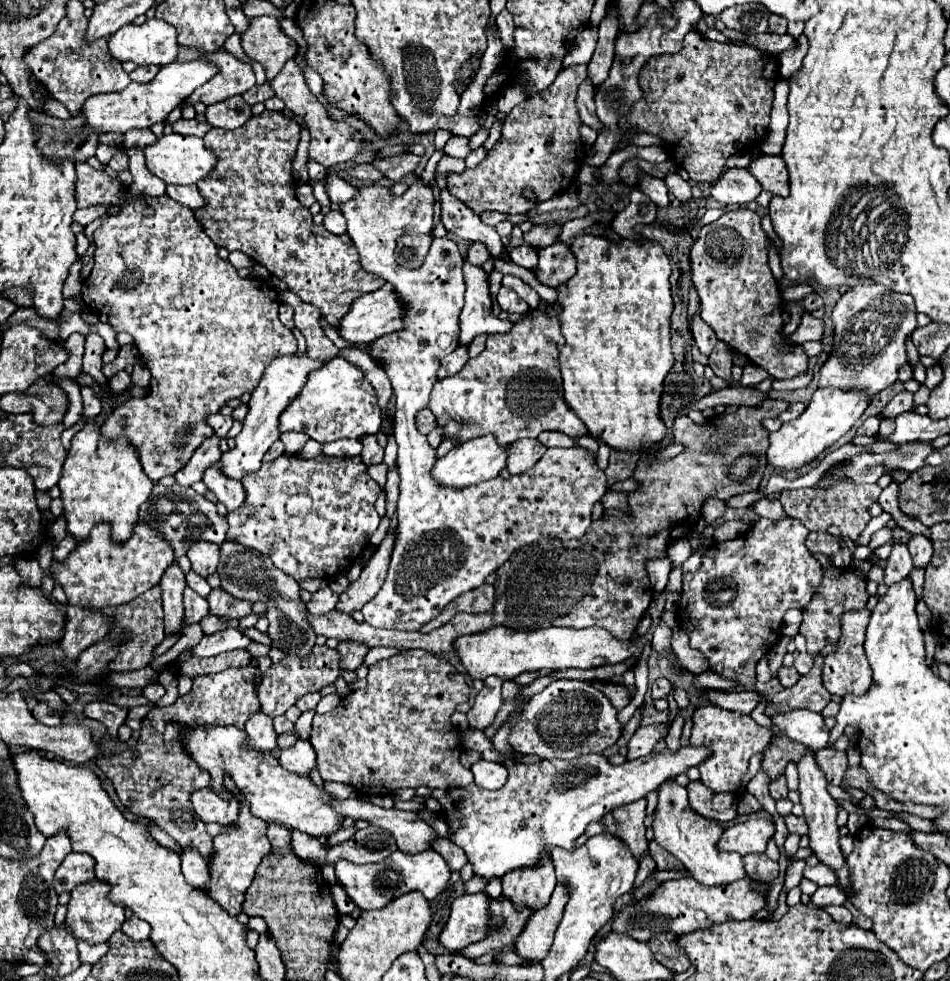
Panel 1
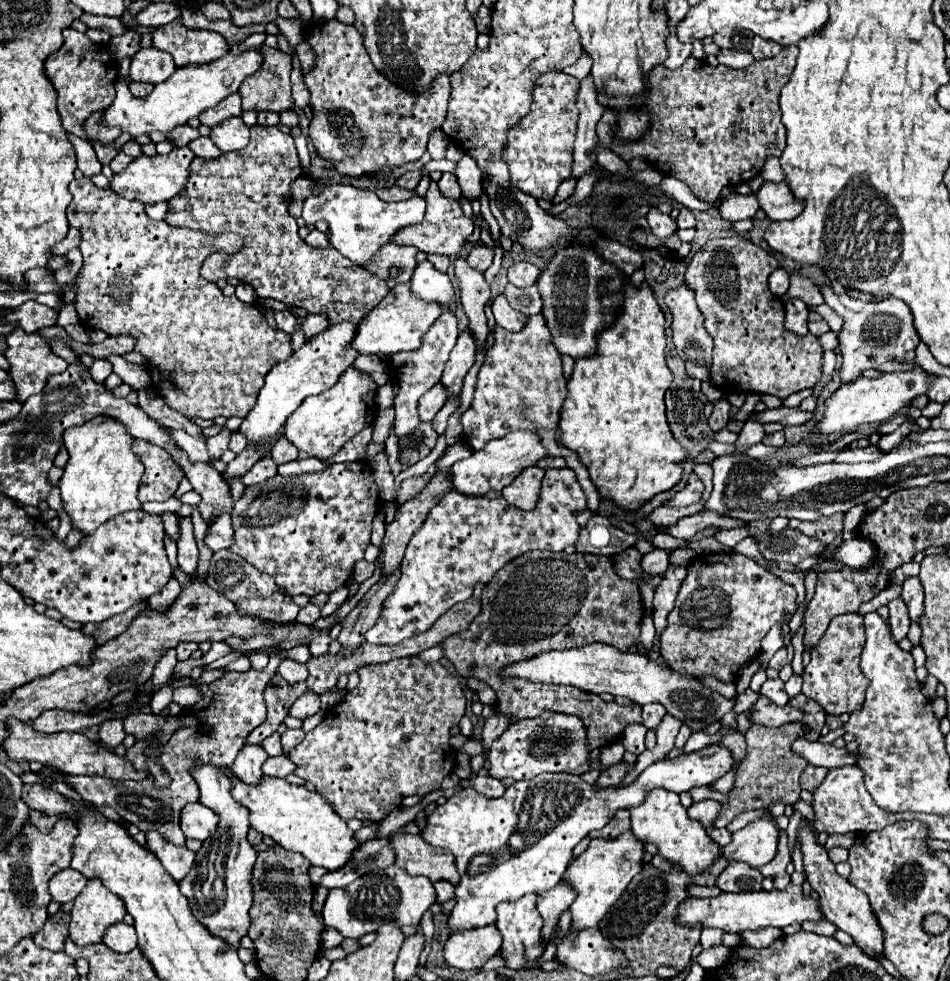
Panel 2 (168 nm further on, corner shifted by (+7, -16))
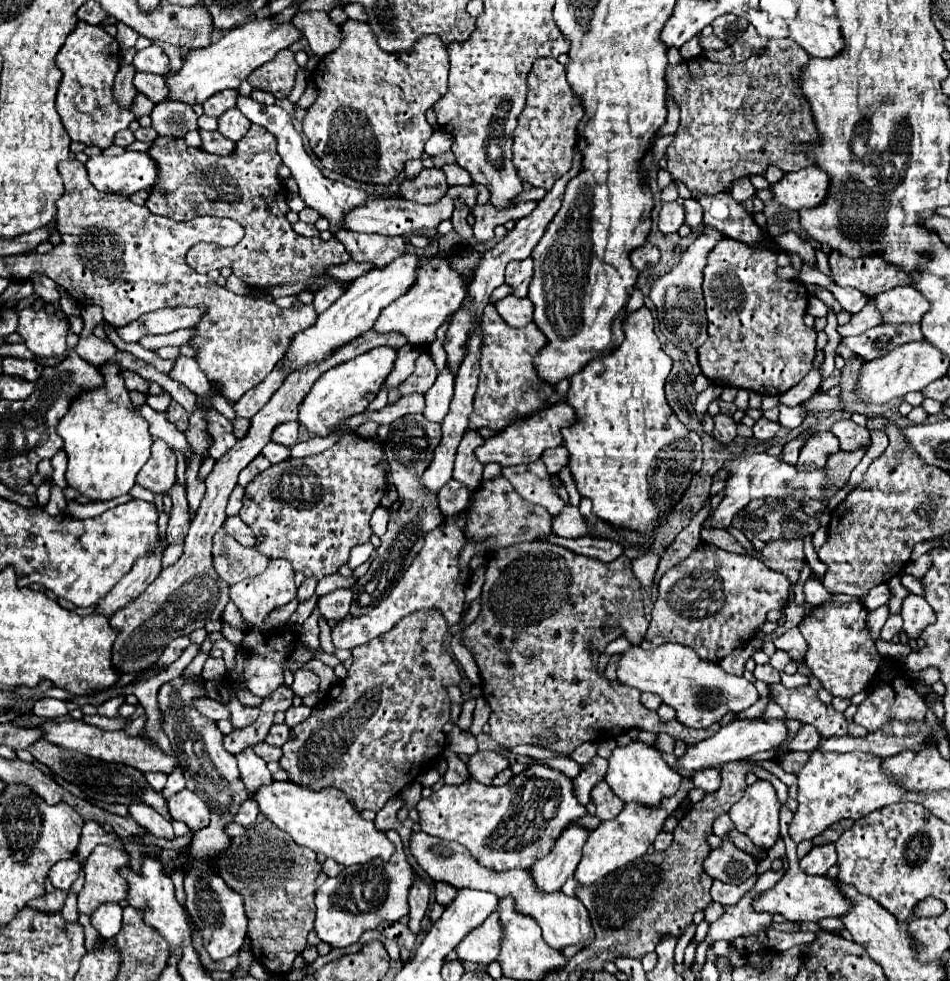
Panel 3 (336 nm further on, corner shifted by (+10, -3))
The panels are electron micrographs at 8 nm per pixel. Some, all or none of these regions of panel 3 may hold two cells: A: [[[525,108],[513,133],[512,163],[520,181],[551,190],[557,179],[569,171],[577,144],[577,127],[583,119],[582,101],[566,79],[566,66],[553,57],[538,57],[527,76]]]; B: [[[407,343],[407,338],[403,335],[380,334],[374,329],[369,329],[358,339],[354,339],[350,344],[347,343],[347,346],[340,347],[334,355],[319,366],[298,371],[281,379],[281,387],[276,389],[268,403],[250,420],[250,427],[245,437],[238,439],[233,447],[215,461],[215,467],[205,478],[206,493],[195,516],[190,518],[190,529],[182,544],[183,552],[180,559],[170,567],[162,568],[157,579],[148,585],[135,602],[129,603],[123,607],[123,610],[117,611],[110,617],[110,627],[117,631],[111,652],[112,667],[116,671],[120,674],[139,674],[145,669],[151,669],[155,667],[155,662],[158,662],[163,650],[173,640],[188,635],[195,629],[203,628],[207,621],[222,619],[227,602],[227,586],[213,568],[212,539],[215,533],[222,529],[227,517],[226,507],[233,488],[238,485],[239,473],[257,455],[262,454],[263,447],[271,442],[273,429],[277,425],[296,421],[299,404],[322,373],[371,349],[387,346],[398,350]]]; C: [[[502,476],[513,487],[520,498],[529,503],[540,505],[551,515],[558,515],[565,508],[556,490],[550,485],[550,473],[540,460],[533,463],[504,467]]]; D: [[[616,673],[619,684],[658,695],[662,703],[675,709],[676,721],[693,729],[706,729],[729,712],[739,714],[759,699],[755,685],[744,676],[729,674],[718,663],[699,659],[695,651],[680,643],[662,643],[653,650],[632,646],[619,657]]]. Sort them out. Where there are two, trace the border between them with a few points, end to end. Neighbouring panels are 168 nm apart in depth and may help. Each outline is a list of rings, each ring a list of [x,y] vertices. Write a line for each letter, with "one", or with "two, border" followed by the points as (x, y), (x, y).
A: one
B: one
C: one
D: one

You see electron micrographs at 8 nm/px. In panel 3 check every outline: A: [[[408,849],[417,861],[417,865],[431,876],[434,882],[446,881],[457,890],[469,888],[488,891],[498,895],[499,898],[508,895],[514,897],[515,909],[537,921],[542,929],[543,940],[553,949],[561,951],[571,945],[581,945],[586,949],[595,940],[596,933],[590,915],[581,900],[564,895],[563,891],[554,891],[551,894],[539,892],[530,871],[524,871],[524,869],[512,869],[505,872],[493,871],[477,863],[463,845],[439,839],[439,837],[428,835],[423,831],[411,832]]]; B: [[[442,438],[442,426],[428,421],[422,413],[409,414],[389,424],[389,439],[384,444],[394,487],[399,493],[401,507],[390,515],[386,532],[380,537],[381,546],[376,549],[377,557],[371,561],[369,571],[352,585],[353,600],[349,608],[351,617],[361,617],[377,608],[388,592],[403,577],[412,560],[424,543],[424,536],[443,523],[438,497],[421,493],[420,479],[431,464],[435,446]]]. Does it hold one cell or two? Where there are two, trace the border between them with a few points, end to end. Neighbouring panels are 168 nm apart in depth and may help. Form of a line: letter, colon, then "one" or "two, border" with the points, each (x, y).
A: one
B: one

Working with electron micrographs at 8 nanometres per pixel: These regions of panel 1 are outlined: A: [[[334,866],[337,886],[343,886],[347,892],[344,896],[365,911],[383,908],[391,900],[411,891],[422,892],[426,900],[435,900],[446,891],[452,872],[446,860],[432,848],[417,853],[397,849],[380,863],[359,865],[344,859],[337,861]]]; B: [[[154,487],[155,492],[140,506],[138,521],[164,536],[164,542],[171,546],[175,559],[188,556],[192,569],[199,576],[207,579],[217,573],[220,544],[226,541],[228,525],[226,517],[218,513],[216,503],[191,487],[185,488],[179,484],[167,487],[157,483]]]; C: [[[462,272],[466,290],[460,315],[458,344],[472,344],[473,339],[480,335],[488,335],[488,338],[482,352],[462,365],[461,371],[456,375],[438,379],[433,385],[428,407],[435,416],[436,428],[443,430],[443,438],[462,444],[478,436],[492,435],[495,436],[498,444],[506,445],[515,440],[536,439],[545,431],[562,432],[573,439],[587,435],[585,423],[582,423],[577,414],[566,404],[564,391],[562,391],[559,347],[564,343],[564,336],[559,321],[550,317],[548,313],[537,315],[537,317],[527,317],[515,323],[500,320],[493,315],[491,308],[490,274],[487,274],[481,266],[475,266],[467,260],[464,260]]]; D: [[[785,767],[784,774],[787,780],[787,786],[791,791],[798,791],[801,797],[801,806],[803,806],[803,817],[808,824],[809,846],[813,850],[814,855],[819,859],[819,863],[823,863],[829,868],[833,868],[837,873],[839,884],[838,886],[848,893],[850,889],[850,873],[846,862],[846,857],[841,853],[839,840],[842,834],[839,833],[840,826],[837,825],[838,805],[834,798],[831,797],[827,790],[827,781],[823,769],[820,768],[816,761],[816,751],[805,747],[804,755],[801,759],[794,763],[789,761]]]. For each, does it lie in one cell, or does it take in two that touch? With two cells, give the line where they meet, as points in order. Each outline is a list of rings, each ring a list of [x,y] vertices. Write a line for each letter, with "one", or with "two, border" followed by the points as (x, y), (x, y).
A: one
B: two, border (219, 545), (211, 541), (195, 541), (188, 548), (186, 554)
C: two, border (513, 323), (508, 331), (495, 332), (488, 335)
D: two, border (796, 763), (798, 777), (798, 790)

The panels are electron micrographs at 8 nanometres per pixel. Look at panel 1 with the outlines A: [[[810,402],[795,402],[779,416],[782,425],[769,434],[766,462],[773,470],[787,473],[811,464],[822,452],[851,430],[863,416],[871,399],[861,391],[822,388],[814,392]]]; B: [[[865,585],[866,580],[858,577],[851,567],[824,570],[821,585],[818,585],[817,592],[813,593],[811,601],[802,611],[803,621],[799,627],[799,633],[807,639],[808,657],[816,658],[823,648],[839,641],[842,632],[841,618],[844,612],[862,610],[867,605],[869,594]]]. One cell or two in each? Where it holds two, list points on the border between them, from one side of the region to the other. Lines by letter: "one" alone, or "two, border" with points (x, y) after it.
A: two, border (808, 404), (794, 419), (782, 423)
B: one

